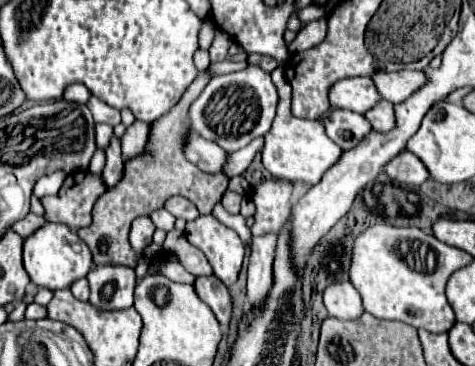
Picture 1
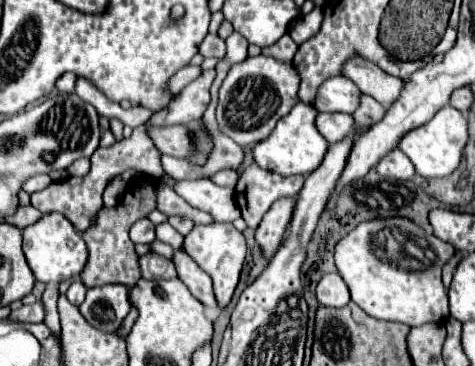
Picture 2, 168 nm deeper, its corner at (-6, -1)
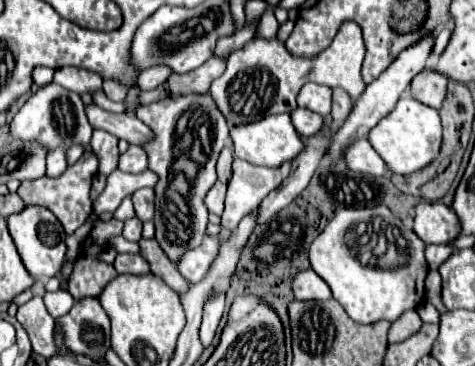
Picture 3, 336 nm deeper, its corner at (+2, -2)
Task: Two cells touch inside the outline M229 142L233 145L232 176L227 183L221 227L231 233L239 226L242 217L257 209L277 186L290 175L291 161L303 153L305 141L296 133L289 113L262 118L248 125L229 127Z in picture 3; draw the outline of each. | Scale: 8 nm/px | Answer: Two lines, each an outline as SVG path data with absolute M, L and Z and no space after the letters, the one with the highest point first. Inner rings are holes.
M289 113L276 114L262 118L248 125L229 127L229 142L233 145L233 156L252 165L266 166L272 169L283 163L295 161L303 153L305 141L296 133Z
M233 158L232 176L227 183L226 197L224 201L224 211L221 214L221 227L224 232L231 233L239 226L242 217L247 217L248 213L257 209L277 186L280 186L282 181L290 175L291 163L285 162L283 165L272 169L266 166L252 165L250 162L245 162L241 158Z

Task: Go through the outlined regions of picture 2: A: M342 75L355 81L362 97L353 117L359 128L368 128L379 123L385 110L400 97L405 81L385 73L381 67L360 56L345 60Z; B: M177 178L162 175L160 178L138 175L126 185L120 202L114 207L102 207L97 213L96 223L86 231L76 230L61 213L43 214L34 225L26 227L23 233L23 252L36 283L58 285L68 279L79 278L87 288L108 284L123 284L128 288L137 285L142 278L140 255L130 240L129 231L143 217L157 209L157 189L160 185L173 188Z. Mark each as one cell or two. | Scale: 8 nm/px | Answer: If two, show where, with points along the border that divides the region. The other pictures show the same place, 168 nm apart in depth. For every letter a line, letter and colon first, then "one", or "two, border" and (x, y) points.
A: two, border (362, 94), (368, 94), (375, 98), (385, 109)
B: two, border (81, 232), (81, 237), (87, 248), (87, 260), (79, 277)

